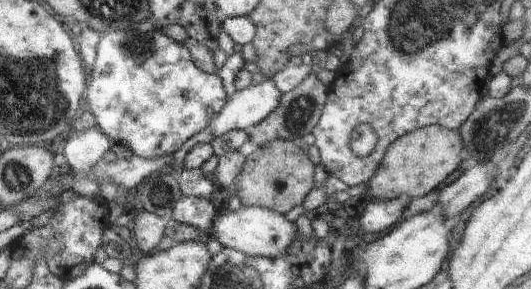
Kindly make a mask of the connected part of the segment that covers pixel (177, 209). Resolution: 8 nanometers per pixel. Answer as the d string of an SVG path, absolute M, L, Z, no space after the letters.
M182 196L181 200L175 203L171 212L171 218L175 222L197 228L201 235L206 238L210 235L218 212L210 199L196 196Z

